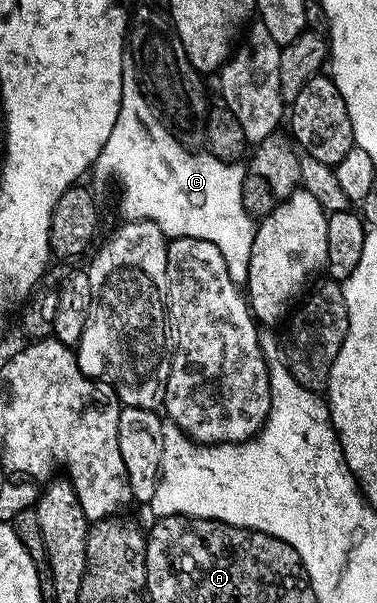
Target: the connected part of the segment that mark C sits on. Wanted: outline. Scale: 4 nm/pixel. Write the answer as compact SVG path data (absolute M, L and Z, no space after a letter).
M125 55L119 118L115 118L111 138L107 138L107 142L99 154L95 172L97 171L101 176L114 176L121 183L121 212L125 215L126 221L150 220L163 229L166 237L190 236L219 246L219 254L223 254L223 262L227 262L231 282L235 282L238 286L248 285L249 251L253 245L255 220L249 215L243 202L245 168L237 162L229 163L220 160L205 150L188 152L180 142L182 143L166 127L152 103L143 95L135 62L129 55Z

